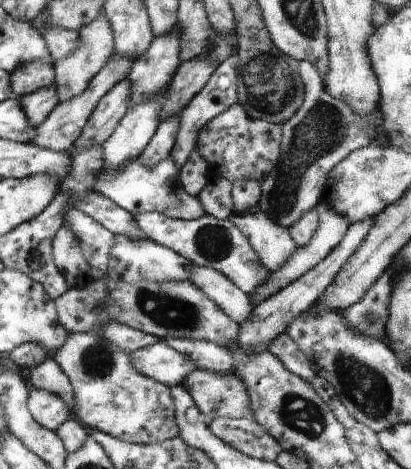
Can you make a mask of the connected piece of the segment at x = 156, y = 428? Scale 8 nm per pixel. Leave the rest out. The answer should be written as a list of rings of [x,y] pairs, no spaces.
[[[92,332],[69,333],[69,340],[57,352],[50,354],[50,357],[57,361],[70,380],[75,396],[73,412],[88,429],[109,433],[129,443],[141,444],[162,443],[180,435],[180,428],[176,423],[176,405],[173,404],[171,394],[172,388],[137,372],[129,355],[110,340],[105,340],[101,336],[97,338],[97,334]]]

